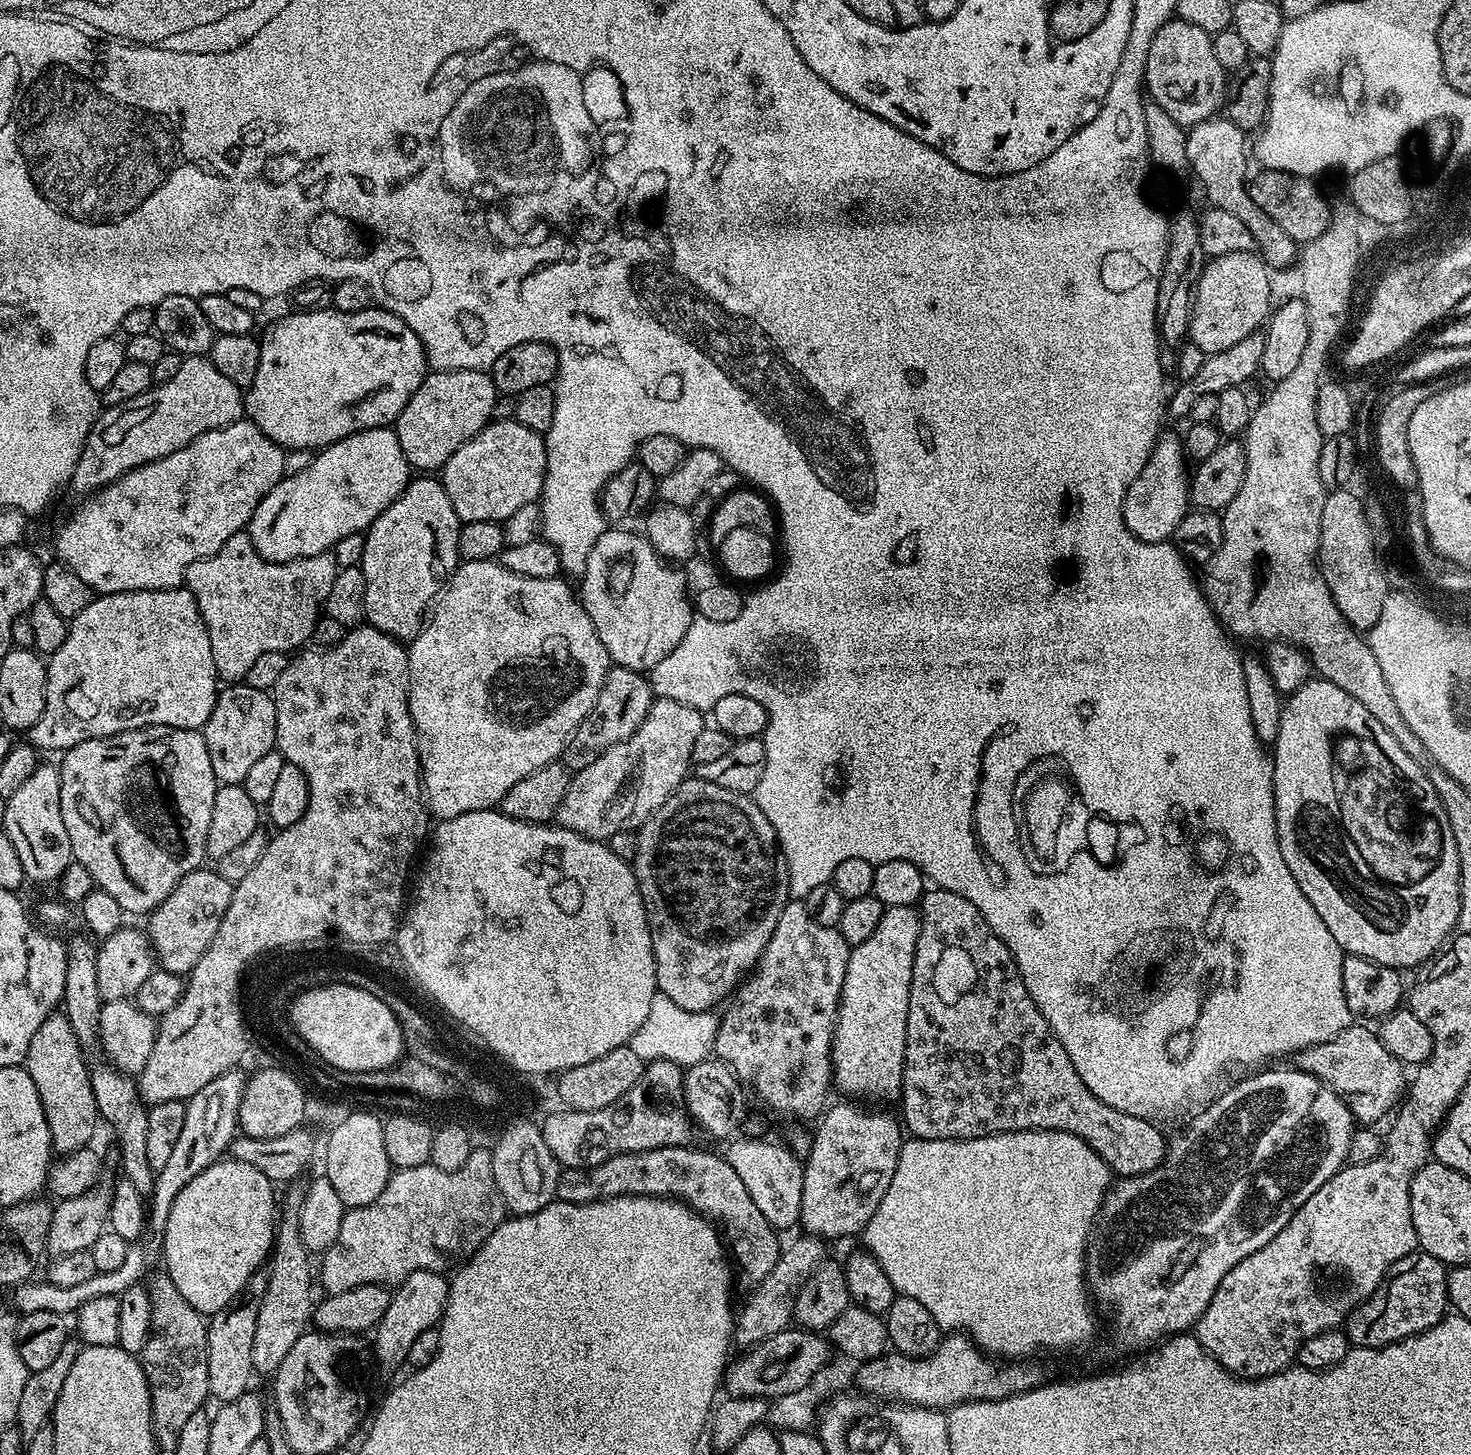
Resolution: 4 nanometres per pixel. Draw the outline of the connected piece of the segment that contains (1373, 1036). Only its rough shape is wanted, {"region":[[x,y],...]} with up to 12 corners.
{"region":[[1346,1027],[1295,1053],[1297,1072],[1375,1125],[1406,1088],[1373,1029]]}

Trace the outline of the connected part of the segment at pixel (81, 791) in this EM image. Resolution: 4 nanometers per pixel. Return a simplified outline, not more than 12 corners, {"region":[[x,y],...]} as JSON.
{"region":[[203,731],[59,761],[72,859],[151,914],[208,856]]}

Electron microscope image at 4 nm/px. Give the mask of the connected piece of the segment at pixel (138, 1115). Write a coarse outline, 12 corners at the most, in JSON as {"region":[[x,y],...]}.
{"region":[[91,1069],[99,1119],[116,1131],[123,1179],[151,1197],[148,1108],[137,1081]]}

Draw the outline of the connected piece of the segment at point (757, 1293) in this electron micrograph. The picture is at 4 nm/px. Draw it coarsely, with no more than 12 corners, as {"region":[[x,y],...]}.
{"region":[[825,1241],[785,1247],[734,1320],[753,1348],[793,1321],[796,1291],[825,1259]]}

